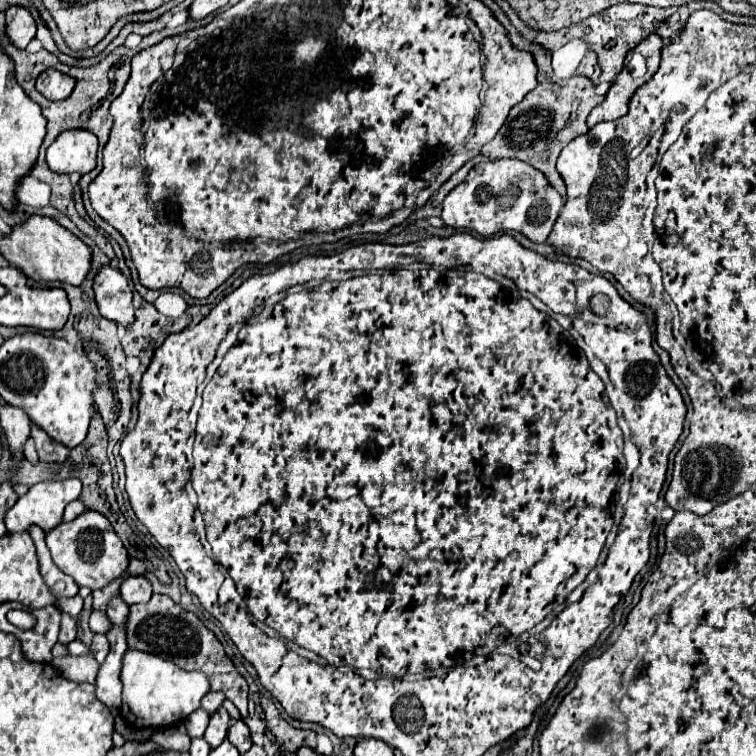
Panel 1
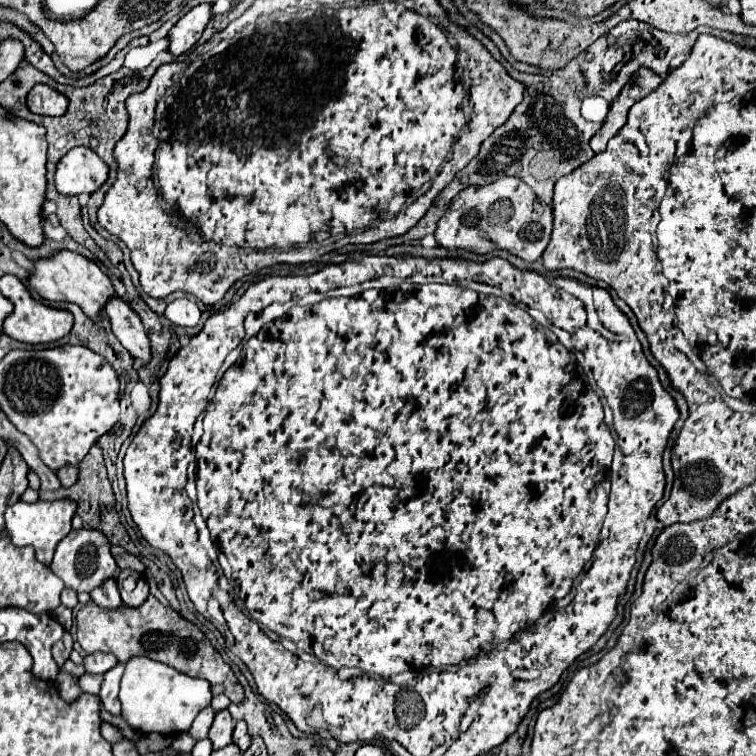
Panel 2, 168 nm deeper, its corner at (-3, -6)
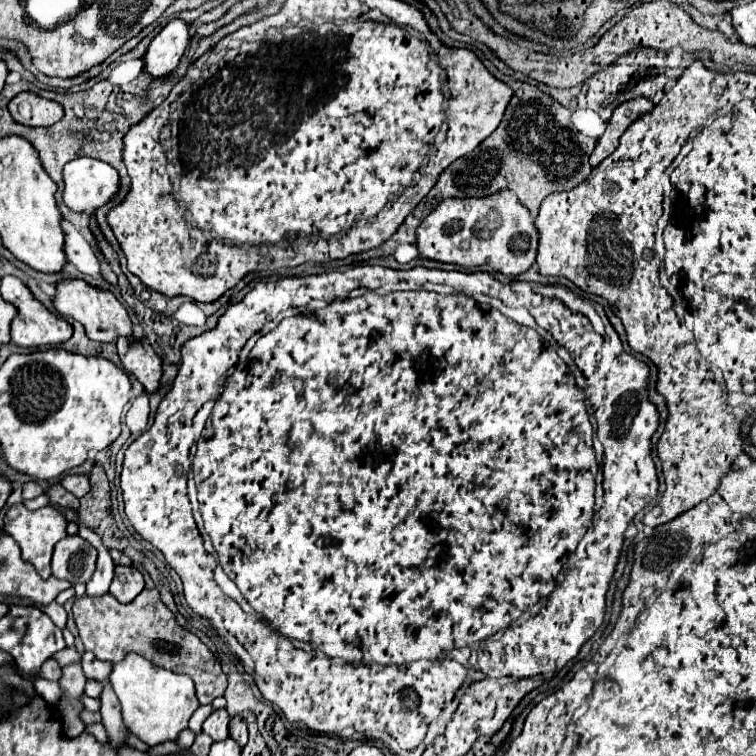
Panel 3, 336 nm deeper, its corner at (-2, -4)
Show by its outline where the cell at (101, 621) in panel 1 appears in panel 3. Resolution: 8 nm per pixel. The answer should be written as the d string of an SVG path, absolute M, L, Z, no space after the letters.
M144 588L128 604L118 602L112 594L104 594L100 598L76 598L72 614L84 648L92 652L98 660L108 660L116 664L126 654L136 652L156 666L168 668L176 674L188 674L196 684L196 696L200 704L210 704L216 696L224 696L228 682L218 658L208 650L206 644L200 642L198 636L178 626L174 614L164 606L156 588Z

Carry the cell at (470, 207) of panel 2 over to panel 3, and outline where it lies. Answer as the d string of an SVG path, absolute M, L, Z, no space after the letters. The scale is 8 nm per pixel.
M498 190L482 198L446 198L416 230L418 254L422 258L450 262L464 268L490 264L494 272L518 276L526 272L538 250L538 228L526 206L512 190Z

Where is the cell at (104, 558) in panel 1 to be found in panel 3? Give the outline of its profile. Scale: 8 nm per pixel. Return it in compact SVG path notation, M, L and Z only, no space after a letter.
M66 536L62 538L52 556L52 574L64 578L70 584L86 584L96 570L98 552L84 538Z

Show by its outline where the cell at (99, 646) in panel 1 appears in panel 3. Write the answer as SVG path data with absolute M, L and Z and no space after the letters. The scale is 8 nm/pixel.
M84 652L82 656L82 668L84 668L84 674L86 678L94 678L98 682L106 682L110 672L112 672L112 662L104 662L104 660L98 660L94 654L90 652Z

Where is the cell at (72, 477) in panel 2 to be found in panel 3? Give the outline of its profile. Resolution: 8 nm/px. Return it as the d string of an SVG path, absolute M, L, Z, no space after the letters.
M74 474L74 476L64 476L60 484L62 484L68 492L72 492L76 498L82 498L82 496L90 490L88 476L80 476L80 474Z

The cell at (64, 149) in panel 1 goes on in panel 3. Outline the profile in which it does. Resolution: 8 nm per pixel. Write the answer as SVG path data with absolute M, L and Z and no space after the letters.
M74 158L64 166L64 204L74 212L92 214L118 190L118 172L96 158Z

